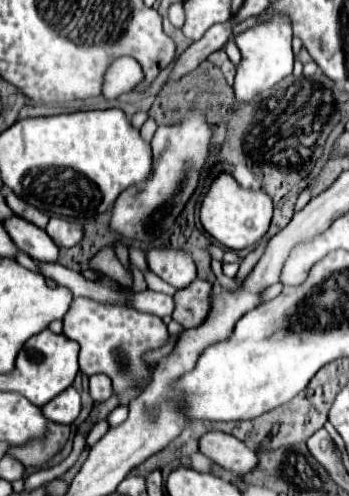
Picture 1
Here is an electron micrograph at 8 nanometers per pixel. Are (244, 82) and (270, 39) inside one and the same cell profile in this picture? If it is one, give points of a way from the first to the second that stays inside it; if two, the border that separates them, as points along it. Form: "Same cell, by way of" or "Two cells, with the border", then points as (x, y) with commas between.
Same cell, by way of (263, 64)

